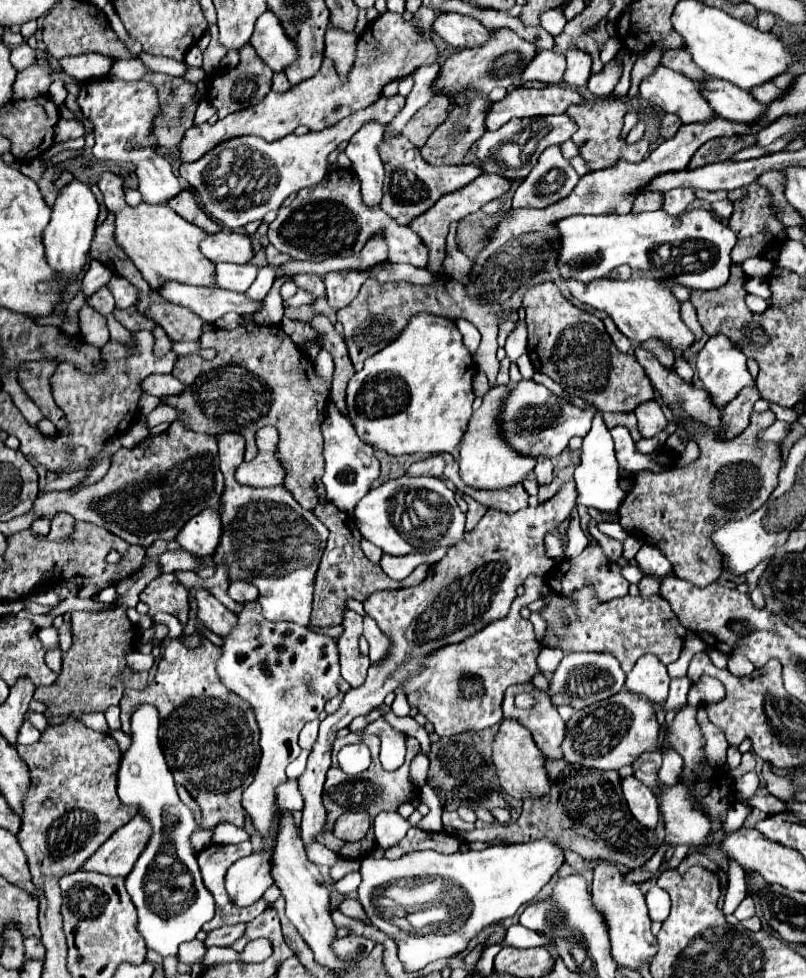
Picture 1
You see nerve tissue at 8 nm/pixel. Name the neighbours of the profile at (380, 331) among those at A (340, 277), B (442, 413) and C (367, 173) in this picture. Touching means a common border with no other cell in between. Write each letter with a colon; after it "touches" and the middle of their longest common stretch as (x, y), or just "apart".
A: touches (356, 295)
B: touches (403, 329)
C: apart

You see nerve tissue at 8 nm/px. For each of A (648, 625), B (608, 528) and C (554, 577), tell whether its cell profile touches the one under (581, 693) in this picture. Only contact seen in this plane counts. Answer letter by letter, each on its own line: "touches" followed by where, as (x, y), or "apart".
A: touches (601, 651)
B: apart
C: apart

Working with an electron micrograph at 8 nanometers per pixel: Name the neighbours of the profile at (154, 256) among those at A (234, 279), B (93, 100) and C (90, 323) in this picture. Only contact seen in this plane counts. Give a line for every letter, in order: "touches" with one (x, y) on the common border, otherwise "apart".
A: touches (214, 276)
B: touches (154, 204)
C: apart

